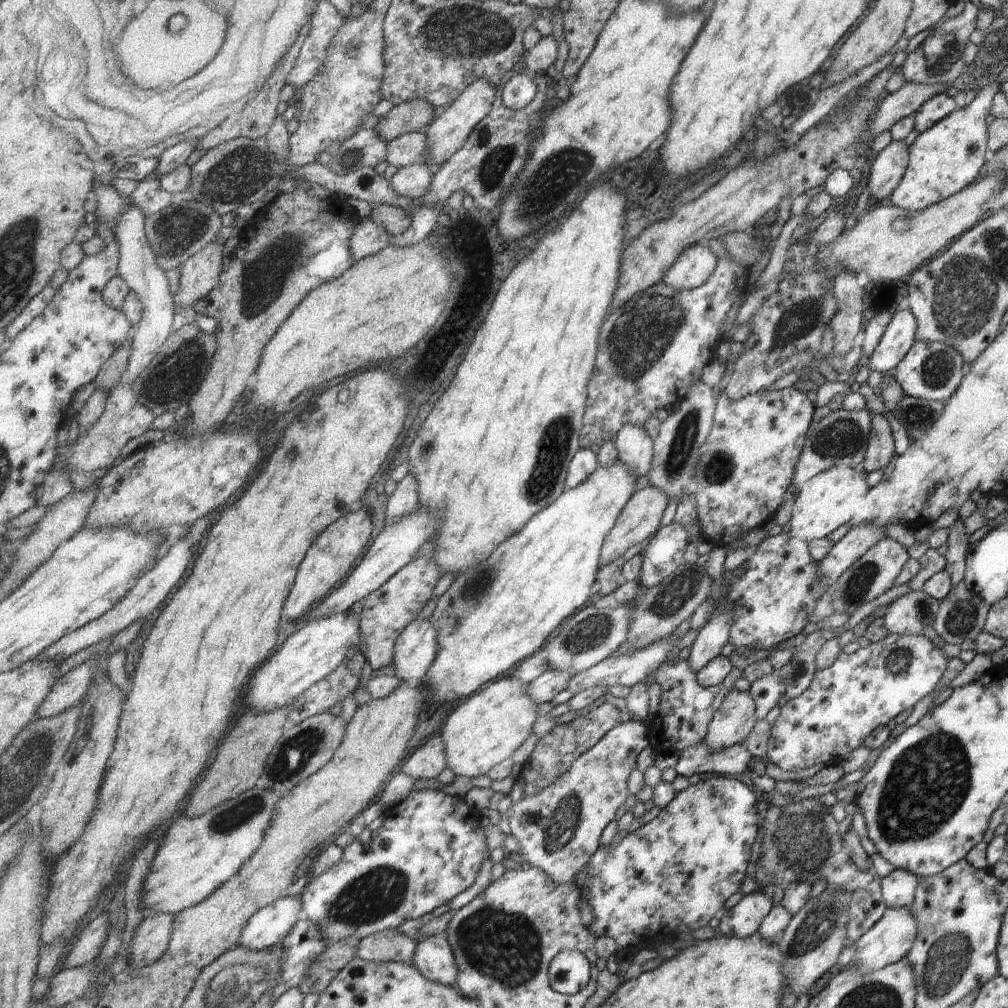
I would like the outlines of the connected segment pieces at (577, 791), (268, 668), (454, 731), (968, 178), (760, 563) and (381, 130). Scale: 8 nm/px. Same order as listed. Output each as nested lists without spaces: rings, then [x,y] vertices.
[[[626,720],[610,730],[589,752],[577,758],[571,770],[559,776],[557,782],[545,790],[535,792],[535,796],[523,796],[511,805],[506,815],[510,832],[521,847],[520,852],[531,866],[541,868],[549,874],[553,882],[571,884],[577,872],[581,872],[600,849],[603,832],[617,818],[617,810],[627,802],[629,774],[638,768],[639,755],[649,746],[647,729],[648,722]]]
[[[337,612],[311,624],[300,626],[251,678],[249,690],[245,692],[245,710],[269,714],[284,706],[291,705],[303,692],[330,676],[347,658],[349,650],[361,644],[361,617],[351,612]]]
[[[510,675],[503,677],[470,696],[447,717],[439,735],[447,748],[449,768],[457,776],[477,778],[489,774],[500,762],[511,759],[525,744],[539,718],[539,704],[531,700],[527,686],[529,684],[523,684]]]
[[[999,83],[985,86],[967,106],[947,114],[916,136],[907,148],[907,168],[888,198],[891,205],[917,212],[961,192],[977,177],[986,150],[985,116],[990,114],[991,99],[999,90]]]
[[[787,532],[764,538],[739,568],[731,571],[722,569],[718,579],[709,578],[711,584],[707,599],[717,600],[707,620],[727,612],[733,618],[727,636],[729,644],[735,649],[747,647],[768,650],[769,654],[773,654],[781,650],[776,647],[778,644],[803,630],[815,602],[825,592],[825,584],[817,580],[817,566],[819,564],[809,556],[803,540]]]
[[[425,100],[407,101],[379,118],[375,129],[379,138],[391,142],[405,133],[417,133],[425,130],[435,120],[433,104]]]

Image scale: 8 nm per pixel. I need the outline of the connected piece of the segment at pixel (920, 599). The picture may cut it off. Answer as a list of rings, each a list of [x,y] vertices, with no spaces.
[[[910,591],[888,604],[883,626],[895,636],[921,636],[925,628],[932,628],[939,601],[921,591]]]

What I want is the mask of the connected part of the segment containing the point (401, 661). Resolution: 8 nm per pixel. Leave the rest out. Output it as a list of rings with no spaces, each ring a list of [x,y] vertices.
[[[430,618],[413,621],[399,636],[395,646],[395,676],[401,681],[423,681],[439,652],[439,630]]]

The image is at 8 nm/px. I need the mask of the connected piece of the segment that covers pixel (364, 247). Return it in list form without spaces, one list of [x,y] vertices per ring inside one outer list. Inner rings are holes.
[[[371,217],[361,218],[355,227],[355,236],[351,238],[351,254],[355,262],[361,262],[368,256],[379,254],[392,242],[392,234],[385,230],[381,224],[371,220]]]

